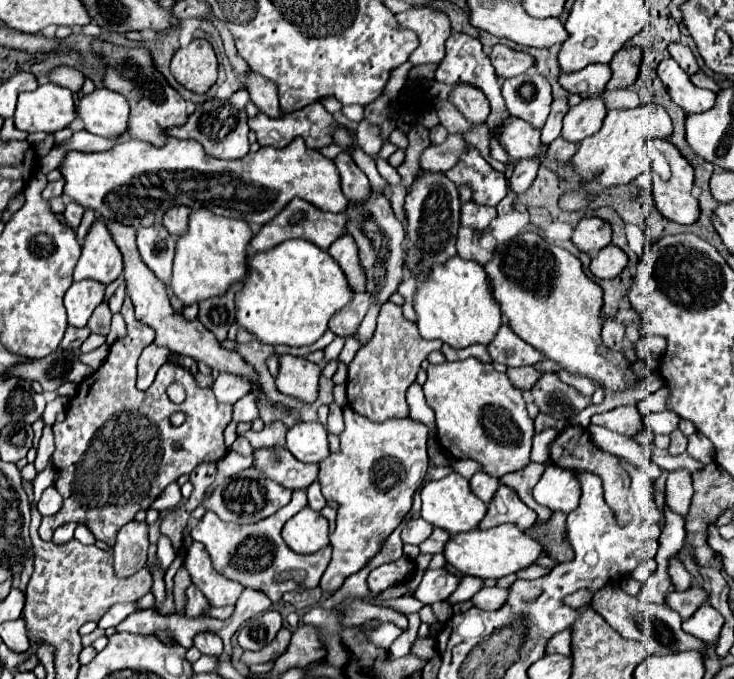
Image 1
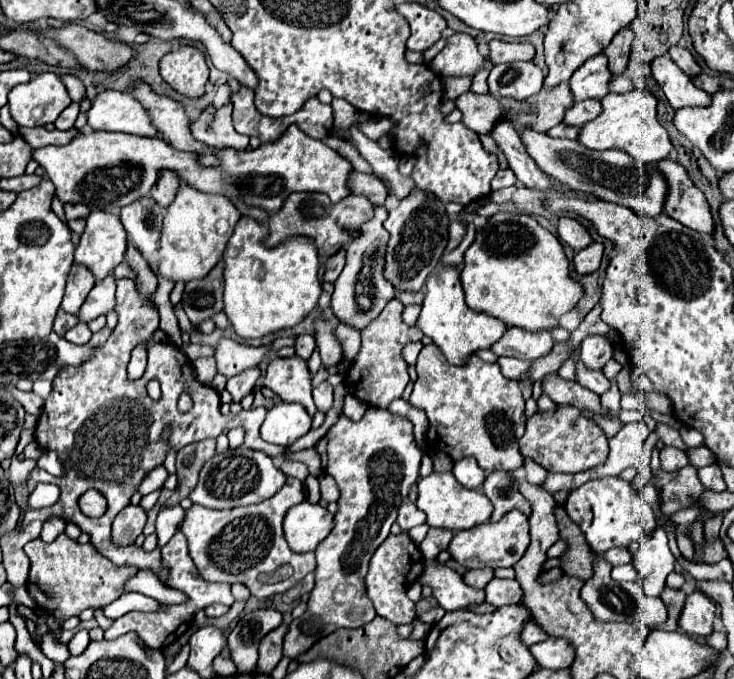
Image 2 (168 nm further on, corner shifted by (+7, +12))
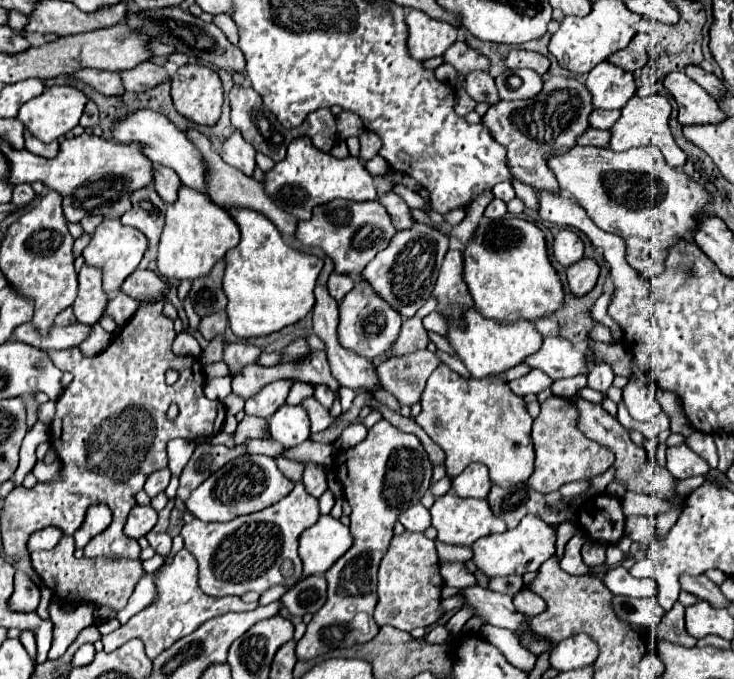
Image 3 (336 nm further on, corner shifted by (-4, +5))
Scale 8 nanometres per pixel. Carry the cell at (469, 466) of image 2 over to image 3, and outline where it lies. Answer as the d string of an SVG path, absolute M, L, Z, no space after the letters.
M471 463L461 475L453 477L453 493L461 497L475 497L475 499L487 499L491 489L489 471L483 463Z

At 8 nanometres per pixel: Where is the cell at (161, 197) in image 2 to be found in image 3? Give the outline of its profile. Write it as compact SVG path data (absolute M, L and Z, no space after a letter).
M155 165L155 191L165 203L175 203L181 189L181 179L177 173L165 165Z

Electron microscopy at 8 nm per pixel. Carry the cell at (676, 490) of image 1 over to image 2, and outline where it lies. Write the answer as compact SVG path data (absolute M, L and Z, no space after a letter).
M664 446L660 450L660 464L662 464L662 470L666 470L666 472L676 472L682 466L686 466L688 462L690 460L684 450L678 450L674 446Z

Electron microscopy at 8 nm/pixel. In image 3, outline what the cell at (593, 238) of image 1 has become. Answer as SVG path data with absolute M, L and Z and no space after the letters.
M563 229L555 235L555 243L553 243L553 255L557 257L557 261L565 267L573 265L575 261L583 259L585 253L585 245L579 239L579 235L573 229Z

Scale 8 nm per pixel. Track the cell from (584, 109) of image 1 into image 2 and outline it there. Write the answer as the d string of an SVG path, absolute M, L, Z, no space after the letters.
M584 100L584 102L574 102L574 106L566 112L564 122L568 126L584 126L586 122L594 120L602 112L600 100Z

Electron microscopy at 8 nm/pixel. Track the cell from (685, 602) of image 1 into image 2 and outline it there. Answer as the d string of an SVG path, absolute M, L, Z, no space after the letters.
M664 588L664 592L662 592L660 598L664 600L664 604L666 604L666 608L668 608L668 620L666 620L660 628L662 628L662 630L668 630L668 632L678 630L678 616L680 616L680 612L682 612L682 608L684 608L684 600L686 600L684 590Z

